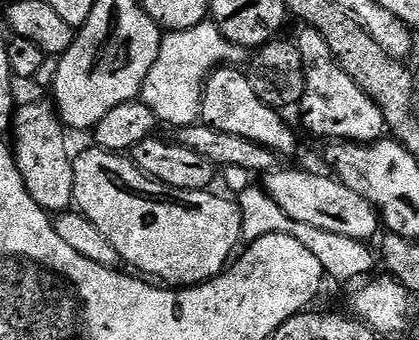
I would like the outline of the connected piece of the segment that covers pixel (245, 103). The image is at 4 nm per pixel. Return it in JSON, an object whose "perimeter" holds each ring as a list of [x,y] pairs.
{"perimeter":[[[219,66],[209,75],[201,95],[201,120],[216,132],[239,134],[251,142],[270,148],[273,152],[284,154],[297,148],[297,136],[285,125],[285,120],[278,109],[267,106],[251,90],[251,82],[244,71],[234,66]]]}

